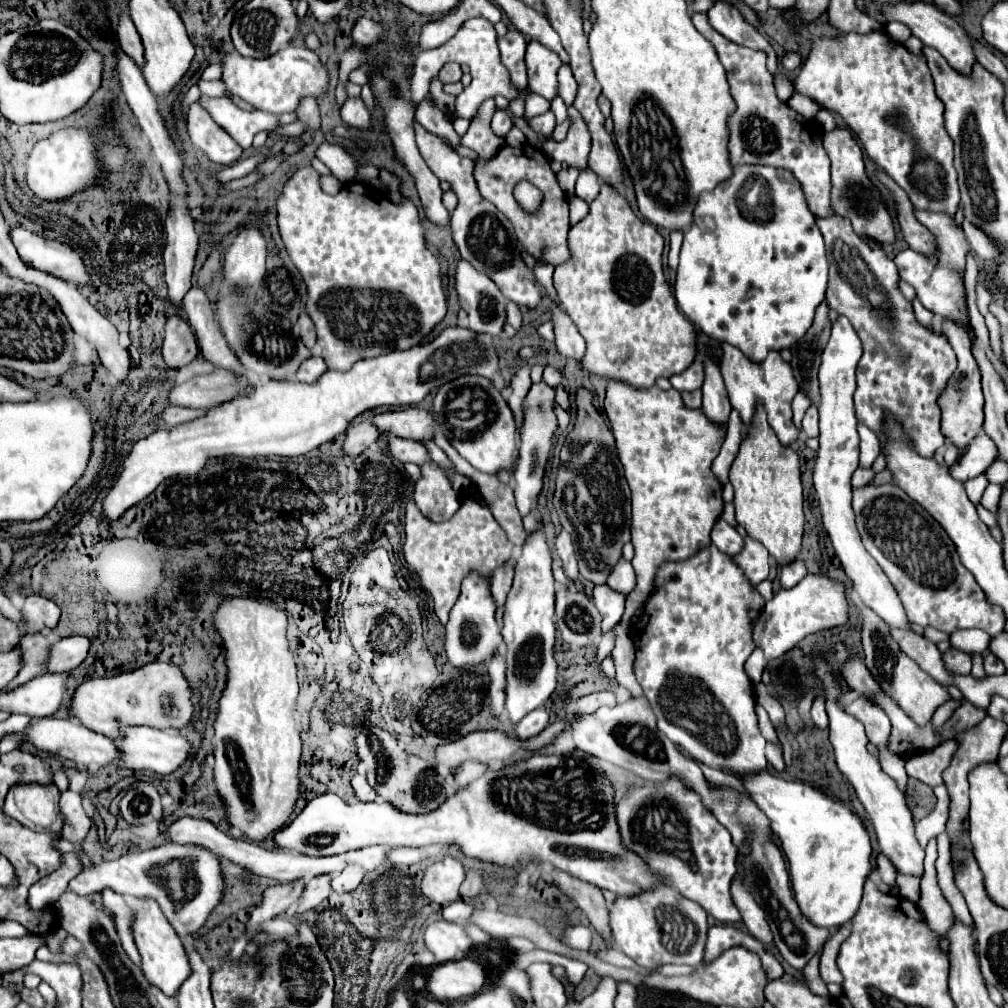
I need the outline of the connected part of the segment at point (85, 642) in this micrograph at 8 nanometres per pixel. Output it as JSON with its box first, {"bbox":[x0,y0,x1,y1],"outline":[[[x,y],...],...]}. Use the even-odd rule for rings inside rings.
{"bbox":[44,636,90,672],"outline":[[[84,636],[60,638],[50,646],[50,656],[44,662],[44,672],[70,672],[74,670],[88,654],[90,640]]]}

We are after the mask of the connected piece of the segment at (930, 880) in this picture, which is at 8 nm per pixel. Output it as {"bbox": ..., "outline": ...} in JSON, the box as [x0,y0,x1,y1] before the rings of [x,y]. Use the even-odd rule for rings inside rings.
{"bbox":[918,838,952,934],"outline":[[[932,838],[926,846],[926,858],[924,858],[924,876],[920,882],[922,898],[918,902],[920,910],[924,912],[930,926],[936,928],[936,932],[944,934],[948,930],[948,924],[952,924],[952,908],[946,902],[938,882],[936,882],[936,840]]]}

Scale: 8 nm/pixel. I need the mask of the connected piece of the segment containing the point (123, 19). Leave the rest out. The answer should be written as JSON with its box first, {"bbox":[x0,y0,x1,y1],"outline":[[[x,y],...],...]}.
{"bbox":[116,12,144,66],"outline":[[[122,12],[118,16],[118,26],[116,26],[116,38],[120,42],[120,46],[124,48],[124,52],[128,56],[132,56],[136,60],[138,66],[142,66],[144,62],[144,48],[142,48],[142,40],[130,20],[130,16],[126,12]]]}

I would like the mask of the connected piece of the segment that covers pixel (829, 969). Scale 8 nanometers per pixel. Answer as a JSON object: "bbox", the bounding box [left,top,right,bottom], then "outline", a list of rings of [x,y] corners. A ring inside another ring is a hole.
{"bbox":[820,924,850,984],"outline":[[[844,924],[838,932],[834,932],[830,936],[830,940],[824,944],[824,950],[822,950],[822,956],[820,956],[820,976],[826,984],[830,982],[836,982],[836,984],[842,984],[844,978],[842,974],[838,972],[838,964],[836,964],[836,958],[838,958],[838,950],[842,946],[842,942],[850,936],[850,926]]]}

